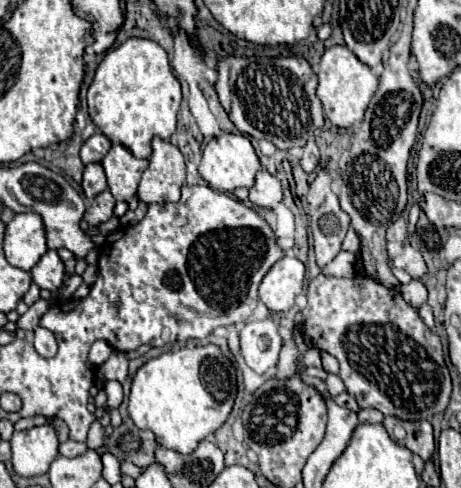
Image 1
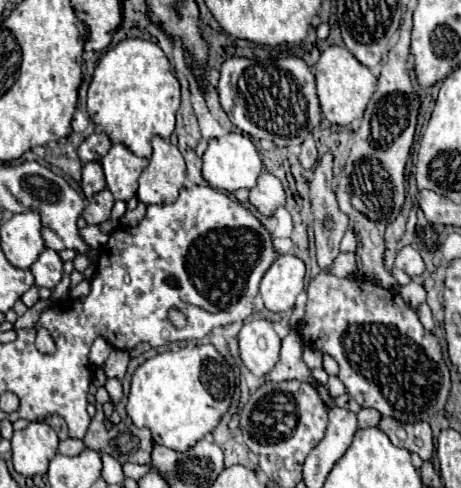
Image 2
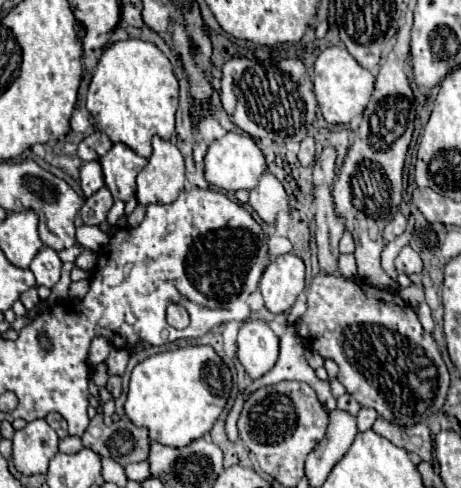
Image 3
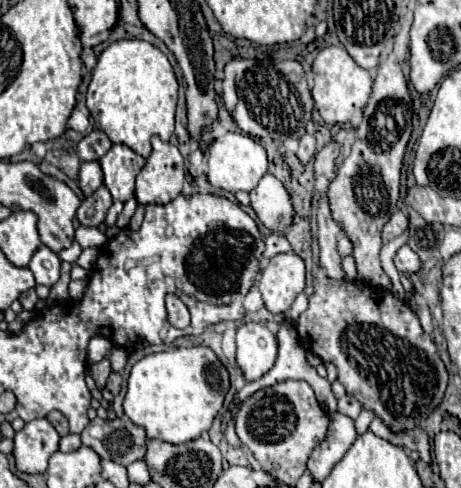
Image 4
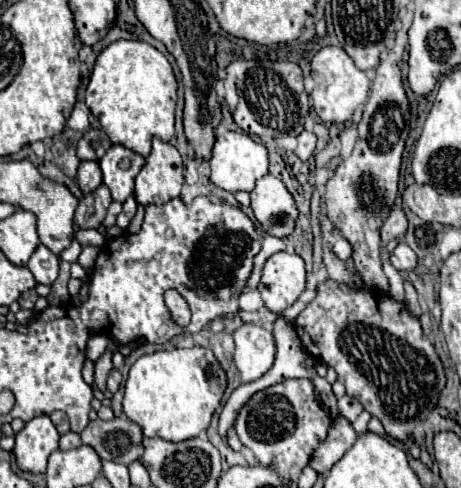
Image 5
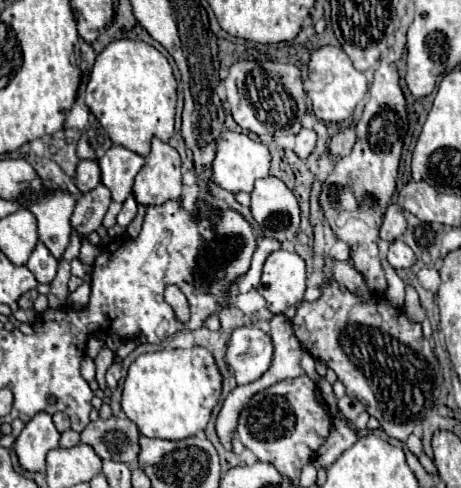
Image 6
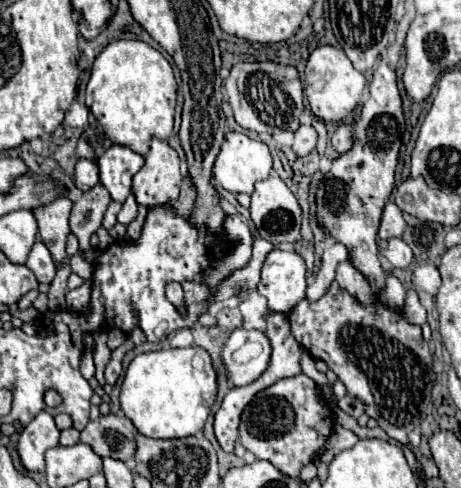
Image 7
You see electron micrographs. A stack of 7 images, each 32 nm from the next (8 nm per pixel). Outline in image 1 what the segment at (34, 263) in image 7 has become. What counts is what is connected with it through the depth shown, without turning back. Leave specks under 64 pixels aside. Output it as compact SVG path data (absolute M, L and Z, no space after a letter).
M48 250L30 272L40 288L46 288L54 294L64 280L64 262L56 254L56 250Z

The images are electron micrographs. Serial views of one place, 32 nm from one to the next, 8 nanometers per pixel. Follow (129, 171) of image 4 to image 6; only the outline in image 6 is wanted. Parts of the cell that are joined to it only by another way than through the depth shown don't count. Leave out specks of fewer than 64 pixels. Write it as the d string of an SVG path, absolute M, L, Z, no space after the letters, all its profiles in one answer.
M110 146L98 160L102 172L102 184L112 192L114 202L124 202L132 194L132 182L138 170L144 166L144 158L124 146Z

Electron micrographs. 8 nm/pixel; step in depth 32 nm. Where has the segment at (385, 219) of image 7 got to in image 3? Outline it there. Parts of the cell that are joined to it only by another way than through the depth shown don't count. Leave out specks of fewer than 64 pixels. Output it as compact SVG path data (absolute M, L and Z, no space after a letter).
M398 212L384 228L384 242L392 242L396 236L400 236L406 230L406 224L408 224L406 216L402 212Z

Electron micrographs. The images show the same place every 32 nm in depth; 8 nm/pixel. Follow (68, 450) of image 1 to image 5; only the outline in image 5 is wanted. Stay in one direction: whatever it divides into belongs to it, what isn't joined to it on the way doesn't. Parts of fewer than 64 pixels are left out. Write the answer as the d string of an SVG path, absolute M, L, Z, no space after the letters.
M66 432L60 438L60 450L70 450L70 448L76 448L80 444L82 444L80 434L76 434L76 432Z

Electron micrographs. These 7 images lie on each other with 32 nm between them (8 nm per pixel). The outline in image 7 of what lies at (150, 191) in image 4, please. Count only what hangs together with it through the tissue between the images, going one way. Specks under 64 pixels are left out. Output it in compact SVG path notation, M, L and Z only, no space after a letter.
M152 138L150 152L144 158L144 166L132 178L136 202L146 208L156 208L176 200L182 184L180 158L176 150L170 148L168 142Z

